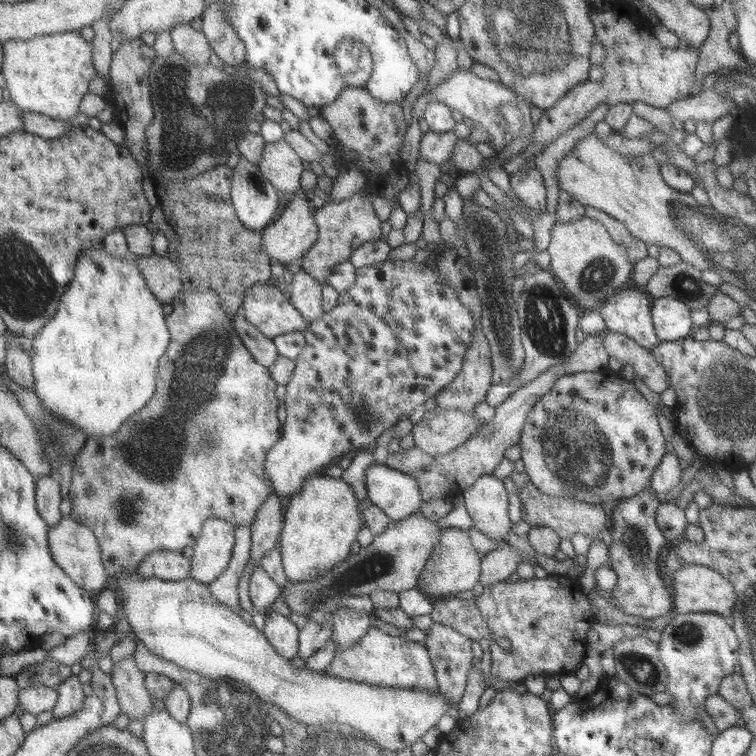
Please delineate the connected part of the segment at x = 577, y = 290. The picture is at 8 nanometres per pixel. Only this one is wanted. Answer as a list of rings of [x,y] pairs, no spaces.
[[[583,216],[569,222],[557,222],[552,230],[552,238],[547,248],[548,254],[551,256],[550,272],[562,280],[566,290],[568,290],[572,298],[583,310],[597,309],[610,296],[617,294],[622,288],[625,288],[626,280],[630,280],[630,274],[633,274],[632,264],[628,262],[626,250],[626,246],[618,244],[600,221]]]

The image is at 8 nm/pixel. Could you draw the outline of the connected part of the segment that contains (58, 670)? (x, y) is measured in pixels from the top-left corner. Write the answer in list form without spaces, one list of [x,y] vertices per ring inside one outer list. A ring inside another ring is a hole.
[[[48,657],[44,661],[27,665],[14,677],[21,689],[36,685],[46,685],[56,689],[60,682],[72,675],[69,666]]]

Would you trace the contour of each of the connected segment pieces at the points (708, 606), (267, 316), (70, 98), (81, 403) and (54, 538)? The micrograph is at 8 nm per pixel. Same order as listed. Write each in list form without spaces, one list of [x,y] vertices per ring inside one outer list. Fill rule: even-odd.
[[[686,564],[670,574],[674,589],[674,613],[714,612],[730,620],[738,595],[734,585],[721,573],[700,564]]]
[[[273,282],[250,287],[240,311],[271,339],[289,332],[303,332],[310,323]]]
[[[79,31],[38,36],[32,40],[6,41],[1,73],[9,97],[23,112],[34,112],[54,120],[77,118],[81,102],[89,94],[89,83],[97,76],[93,46]]]
[[[104,246],[89,248],[89,250],[86,250],[86,254],[82,254],[81,258],[78,259],[76,274],[72,277],[70,284],[66,287],[66,291],[61,297],[57,314],[32,339],[30,357],[32,357],[33,389],[36,391],[36,395],[42,399],[42,406],[45,411],[56,413],[62,419],[70,421],[72,425],[80,427],[86,433],[86,436],[98,438],[100,436],[113,435],[116,431],[121,430],[121,427],[152,399],[152,395],[156,392],[158,363],[160,362],[160,357],[166,352],[171,338],[172,333],[168,330],[168,325],[166,325],[162,301],[158,301],[156,296],[152,294],[152,290],[146,287],[146,280],[142,277],[141,269],[137,265],[137,256],[128,251],[128,254],[124,255],[124,257],[119,257],[111,253],[109,249],[104,248]]]
[[[63,517],[59,524],[50,526],[48,534],[50,553],[53,554],[53,560],[57,562],[58,567],[64,569],[74,582],[97,597],[98,593],[105,589],[109,576],[97,534],[70,517]]]

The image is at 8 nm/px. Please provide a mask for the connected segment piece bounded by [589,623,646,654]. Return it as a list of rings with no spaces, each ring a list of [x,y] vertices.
[[[600,623],[594,624],[593,629],[590,629],[589,632],[589,647],[592,650],[598,650],[598,652],[605,654],[620,640],[624,640],[624,638],[635,638],[645,633],[646,630],[628,624],[618,624],[616,626],[606,626],[606,624]]]

